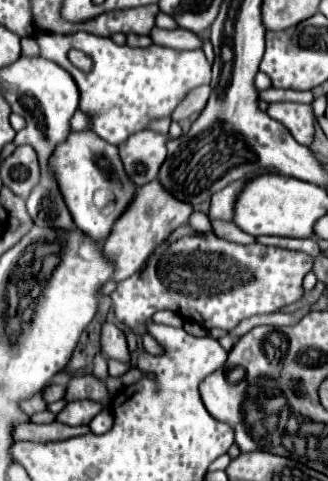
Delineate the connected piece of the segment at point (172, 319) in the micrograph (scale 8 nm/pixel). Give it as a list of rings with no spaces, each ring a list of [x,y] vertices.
[[[161,310],[155,314],[153,318],[155,324],[163,324],[165,326],[172,326],[175,328],[182,328],[182,318],[179,314],[171,312],[171,310]]]

